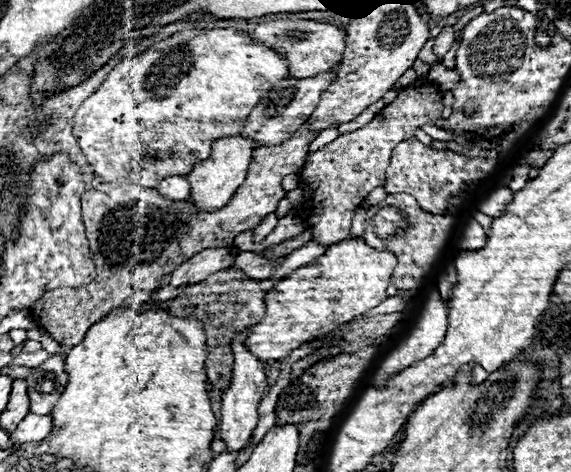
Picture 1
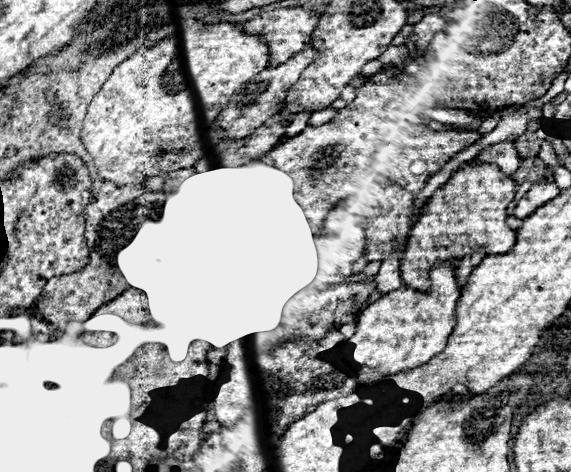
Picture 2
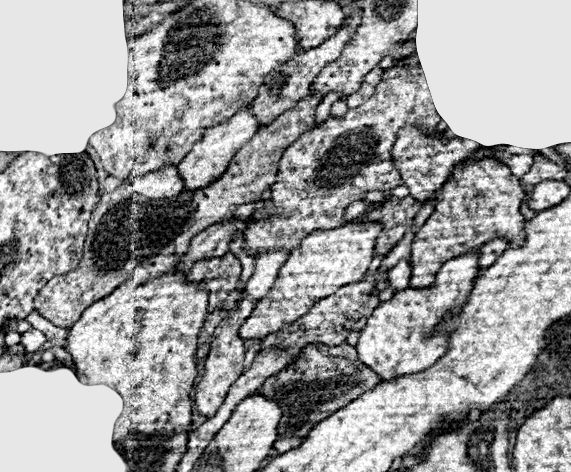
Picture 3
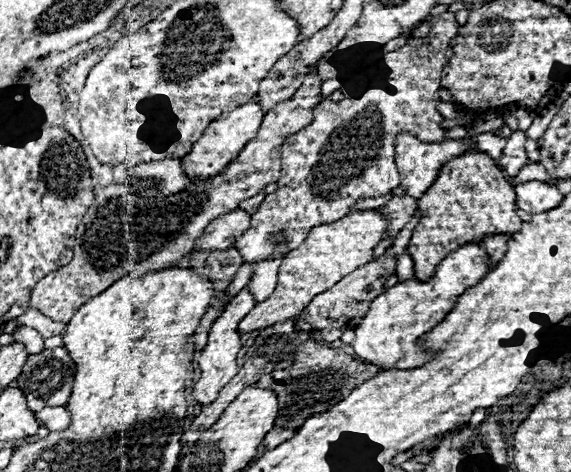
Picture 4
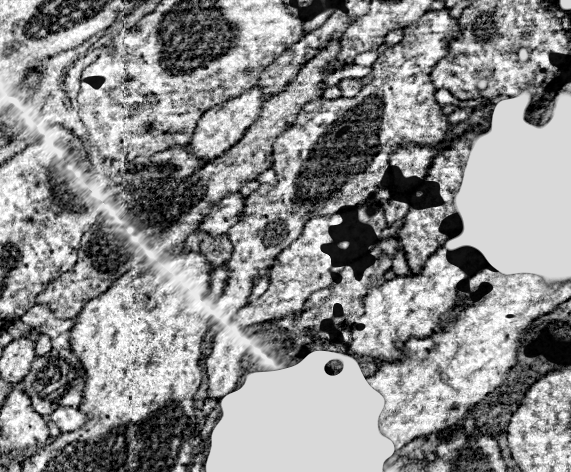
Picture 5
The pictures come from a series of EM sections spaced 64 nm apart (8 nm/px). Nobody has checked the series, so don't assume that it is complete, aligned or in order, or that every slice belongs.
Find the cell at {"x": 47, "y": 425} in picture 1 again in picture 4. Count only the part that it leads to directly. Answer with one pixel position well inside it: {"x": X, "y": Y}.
{"x": 57, "y": 419}

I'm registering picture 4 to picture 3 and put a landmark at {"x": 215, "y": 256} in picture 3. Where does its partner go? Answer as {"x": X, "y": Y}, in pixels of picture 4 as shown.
{"x": 216, "y": 257}

